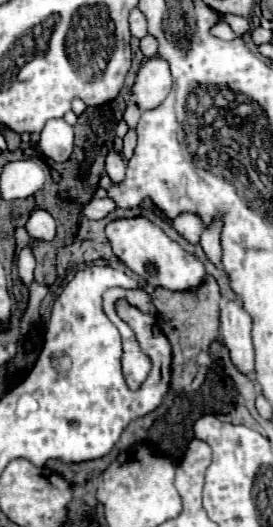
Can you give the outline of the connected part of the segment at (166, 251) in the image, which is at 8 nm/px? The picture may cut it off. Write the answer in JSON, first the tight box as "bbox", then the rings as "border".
{"bbox":[106,216,206,290],"border":[[[146,216],[112,220],[106,226],[106,238],[112,246],[114,256],[150,286],[162,286],[168,290],[190,290],[202,284],[206,278],[206,268],[196,258],[196,254],[186,252],[178,242],[174,242],[160,226],[156,226]]]}

